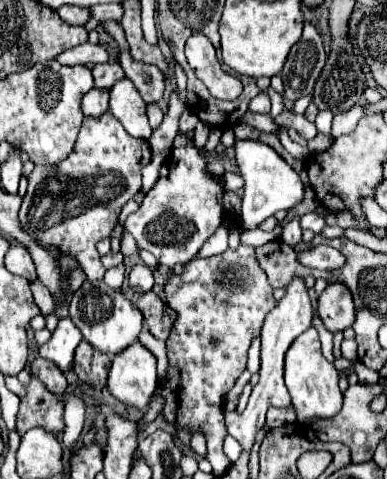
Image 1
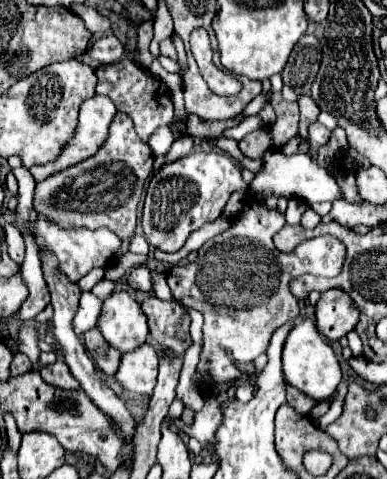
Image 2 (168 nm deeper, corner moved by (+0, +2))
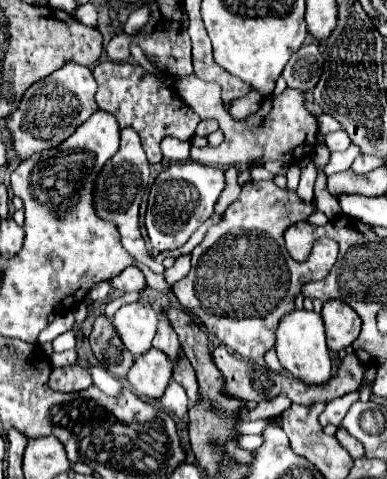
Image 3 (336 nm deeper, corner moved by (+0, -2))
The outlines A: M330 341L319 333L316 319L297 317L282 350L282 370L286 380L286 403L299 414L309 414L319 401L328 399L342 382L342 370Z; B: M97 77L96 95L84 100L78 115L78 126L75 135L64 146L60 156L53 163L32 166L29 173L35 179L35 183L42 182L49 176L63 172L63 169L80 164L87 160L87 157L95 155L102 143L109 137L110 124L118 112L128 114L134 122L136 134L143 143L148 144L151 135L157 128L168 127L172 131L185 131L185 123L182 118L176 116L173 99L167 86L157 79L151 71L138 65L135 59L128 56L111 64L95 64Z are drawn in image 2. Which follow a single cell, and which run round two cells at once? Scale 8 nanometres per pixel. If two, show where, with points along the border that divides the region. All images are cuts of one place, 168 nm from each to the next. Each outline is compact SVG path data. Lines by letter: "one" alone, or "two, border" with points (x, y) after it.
A: two, border (286, 383), (288, 382), (318, 401)
B: two, border (96, 95), (105, 95), (118, 110)

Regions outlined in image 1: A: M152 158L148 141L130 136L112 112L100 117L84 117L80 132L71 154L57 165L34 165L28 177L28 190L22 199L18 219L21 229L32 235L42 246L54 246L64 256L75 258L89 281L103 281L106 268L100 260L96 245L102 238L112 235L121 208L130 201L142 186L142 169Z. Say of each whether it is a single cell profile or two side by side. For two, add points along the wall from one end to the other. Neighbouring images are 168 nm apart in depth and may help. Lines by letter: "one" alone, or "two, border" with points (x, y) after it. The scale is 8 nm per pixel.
A: one

